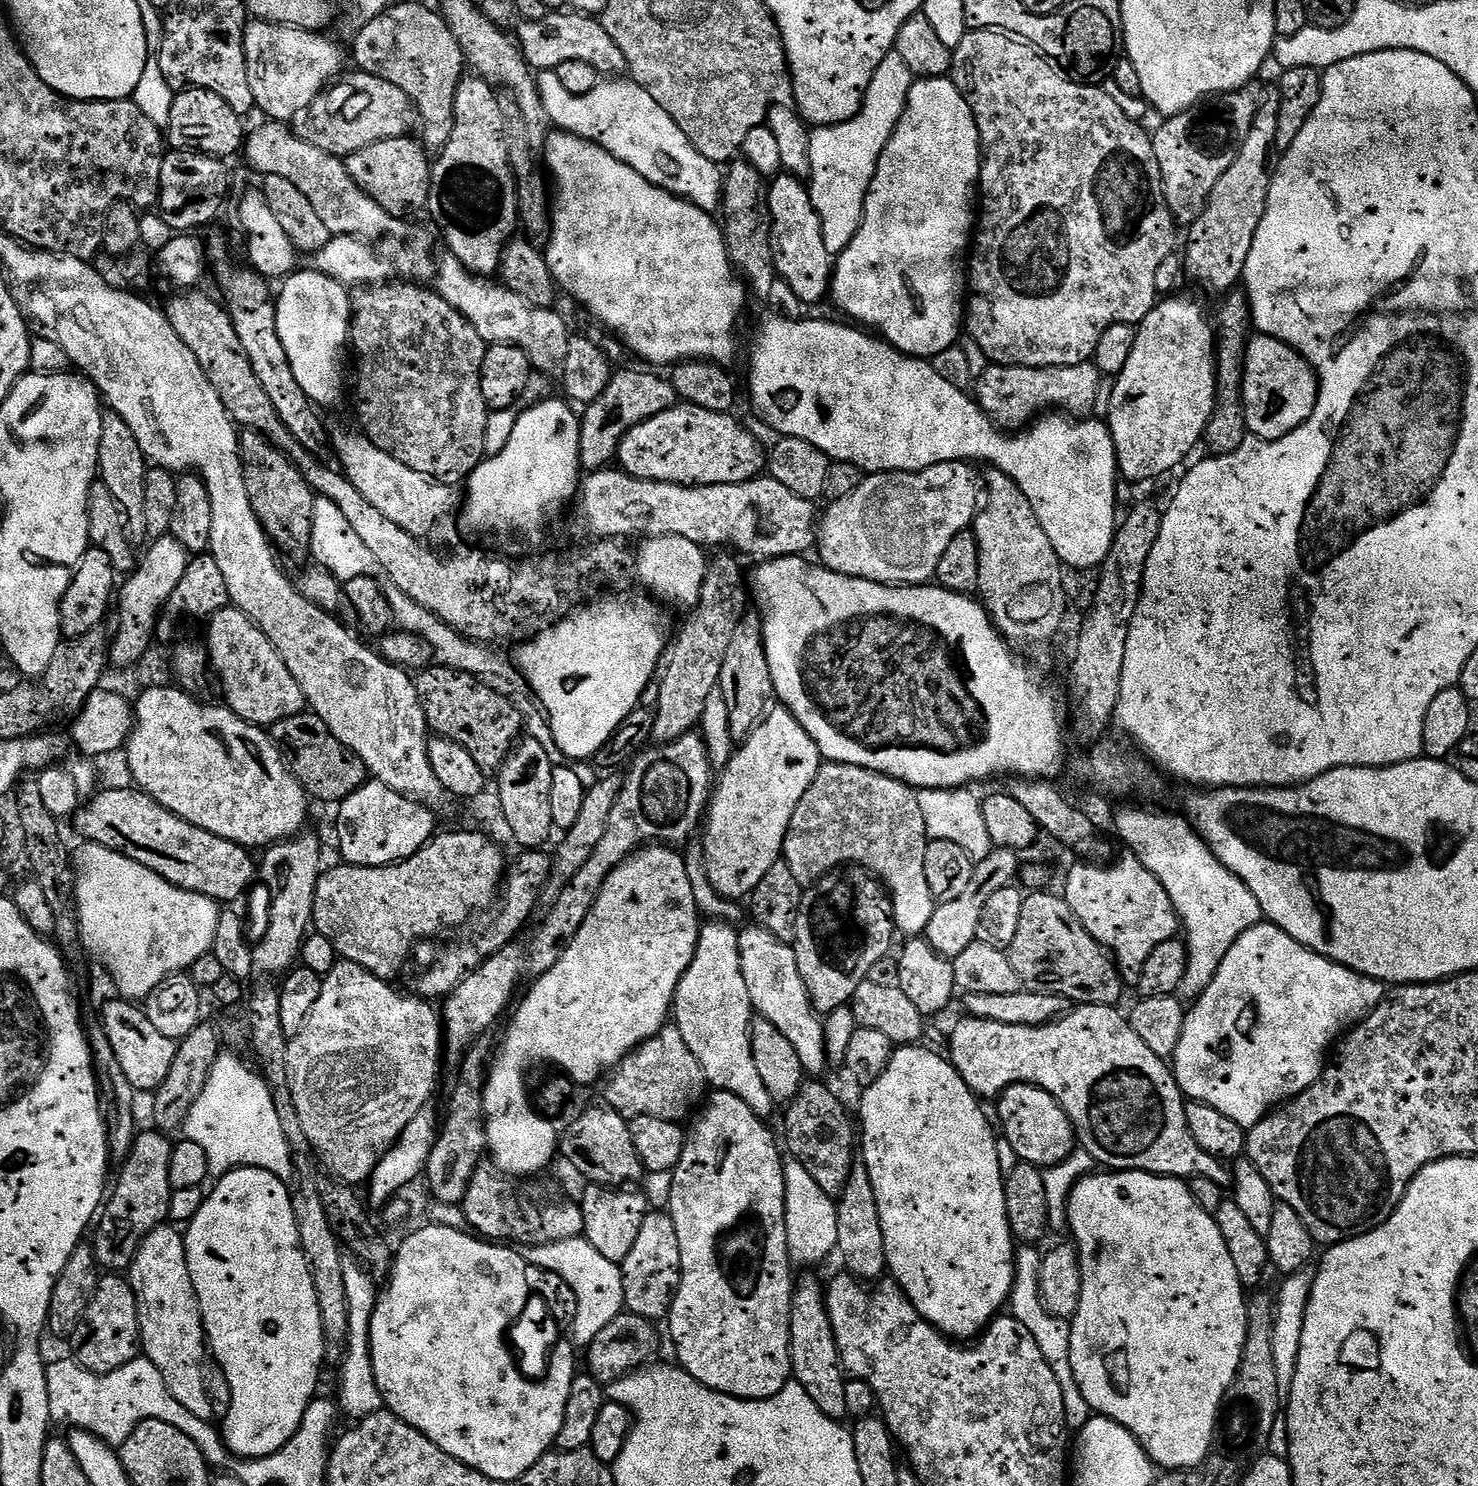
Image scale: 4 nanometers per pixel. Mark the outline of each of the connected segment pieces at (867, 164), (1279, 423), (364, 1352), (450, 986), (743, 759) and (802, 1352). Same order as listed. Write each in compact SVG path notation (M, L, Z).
M895 50L887 52L874 70L874 78L864 95L864 105L858 110L854 118L850 118L841 124L835 124L829 128L813 127L810 132L810 191L812 205L818 210L822 222L822 239L826 241L826 250L833 258L846 251L854 234L864 221L864 207L866 206L866 194L870 190L870 182L874 178L874 170L878 170L878 158L882 158L882 150L886 150L886 142L894 134L902 114L906 110L908 95L912 89L914 77L910 66L906 66L902 54Z
M1253 335L1248 342L1246 362L1244 363L1244 381L1242 398L1246 410L1246 428L1257 440L1281 440L1286 438L1298 426L1302 426L1314 414L1320 383L1316 381L1316 369L1311 368L1307 360L1286 342L1273 336Z
M345 1259L344 1273L346 1301L349 1302L349 1340L344 1361L338 1368L340 1371L338 1408L343 1415L345 1412L352 1422L359 1422L385 1407L384 1395L378 1390L372 1365L372 1315L376 1309L378 1287L376 1288L377 1281L373 1279L368 1269L357 1263L355 1259Z
M526 850L519 853L520 856L513 865L512 863L509 865L505 873L500 912L493 924L488 925L481 932L474 944L478 955L473 956L472 946L468 942L464 943L462 947L456 947L454 953L444 953L440 960L433 962L432 968L426 969L413 982L413 988L411 989L415 995L427 1000L435 1000L434 998L438 1000L448 996L465 979L469 972L472 972L480 964L481 959L492 956L521 935L520 930L533 916L546 884L554 876L555 861L553 855L546 853L547 851L544 850Z
M783 706L773 708L747 740L733 751L732 760L719 773L718 783L710 797L710 807L706 813L708 833L704 836L705 846L702 847L704 869L720 896L737 902L743 901L743 896L744 899L751 897L758 882L766 878L770 866L781 863L790 818L794 818L794 810L798 802L802 802L802 794L810 790L821 763L818 746L810 734L806 734L798 718Z
M812 1276L795 1281L790 1314L790 1354L792 1355L792 1376L814 1398L814 1406L832 1420L843 1421L846 1410L846 1373L840 1362L834 1330L830 1326L826 1288Z

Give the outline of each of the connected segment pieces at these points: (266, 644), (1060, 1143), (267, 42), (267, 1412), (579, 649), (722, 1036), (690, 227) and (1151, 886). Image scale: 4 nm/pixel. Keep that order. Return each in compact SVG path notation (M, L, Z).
M231 606L226 607L210 617L208 626L206 647L210 668L215 679L216 676L220 679L220 688L224 691L223 703L233 714L241 716L247 724L271 726L282 718L290 718L305 711L306 701L294 674L290 674L286 662L282 662L282 658L278 654L278 650L274 650L270 638L266 638L266 634L262 634L262 630L258 630L254 621L246 614L242 614L242 610Z
M1015 1084L999 1096L996 1112L1000 1115L998 1128L1009 1140L1020 1162L1032 1164L1041 1170L1053 1168L1077 1147L1078 1141L1070 1118L1062 1105L1046 1090L1033 1084Z
M252 20L244 30L246 66L250 74L250 90L254 90L254 102L259 111L264 111L269 121L292 122L296 115L307 113L321 92L341 75L340 67L346 60L346 52L339 48L328 34L302 30L294 26L268 24L264 20Z
M236 1168L215 1181L216 1189L209 1191L202 1202L202 1210L194 1214L194 1218L186 1226L183 1233L186 1246L186 1262L190 1266L190 1282L194 1282L196 1297L200 1303L200 1313L204 1323L204 1334L210 1356L220 1363L224 1371L224 1380L228 1383L228 1396L232 1401L228 1404L228 1413L222 1423L222 1435L228 1443L228 1449L235 1456L245 1456L253 1460L277 1452L300 1429L308 1403L317 1395L316 1383L320 1380L320 1367L325 1367L324 1336L322 1318L319 1314L318 1294L314 1294L314 1278L310 1278L310 1266L304 1257L298 1234L298 1222L294 1218L292 1205L293 1193L288 1192L289 1185L280 1180L272 1172L264 1168Z
M620 596L617 600L600 600L597 604L585 603L579 610L569 612L552 627L537 632L517 647L520 649L514 655L515 667L521 677L528 679L529 686L552 719L552 736L556 739L557 753L560 751L572 760L591 761L596 751L619 730L622 721L641 703L670 644L668 628L660 617L661 605L652 600L644 596L627 600Z
M723 922L705 923L700 929L696 956L676 991L674 1027L686 1038L686 1046L698 1058L705 1081L713 1089L742 1098L754 1114L768 1118L774 1105L770 1090L766 1090L754 1066L750 1042L753 1023L754 1009L750 990L746 990L746 978L742 978L737 929Z
M553 131L549 135L548 143L542 149L542 160L554 181L554 203L550 208L552 237L548 239L546 255L557 285L563 291L565 288L574 299L585 304L589 312L597 316L612 331L609 333L619 340L629 353L633 352L634 355L641 356L648 363L645 365L675 366L686 360L728 362L724 360L730 359L736 352L736 323L744 312L744 299L749 299L750 292L745 281L738 275L737 269L732 267L732 259L728 256L728 246L724 241L724 230L718 223L717 217L713 213L705 212L703 208L694 206L683 196L676 196L664 188L651 184L642 174L638 174L638 170L614 158L614 154L610 154L602 146L598 146L592 140L575 136L572 132Z
M1117 855L1103 866L1096 862L1076 862L1080 864L1069 870L1062 895L1074 918L1082 922L1086 934L1090 934L1090 938L1102 945L1108 951L1108 955L1116 961L1120 979L1125 985L1136 986L1140 983L1142 966L1146 966L1146 958L1150 958L1150 953L1162 942L1177 939L1182 925L1179 914L1174 910L1174 902L1170 902L1170 894L1166 894L1166 886L1162 886L1162 882L1158 882L1158 878L1154 878L1154 874L1150 874L1150 870L1142 866L1142 862L1138 862L1136 856L1123 855Z

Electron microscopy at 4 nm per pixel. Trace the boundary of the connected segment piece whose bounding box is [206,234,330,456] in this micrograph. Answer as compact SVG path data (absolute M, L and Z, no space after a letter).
M214 234L207 239L206 256L211 269L212 266L214 268L214 276L224 294L222 298L231 314L242 348L246 350L250 364L254 366L254 374L269 395L270 402L282 418L283 424L311 453L325 455L325 450L330 446L330 434L316 414L317 409L294 378L289 358L278 334L276 303L272 299L272 293L270 294L269 281L255 269L234 266L228 244L220 234Z

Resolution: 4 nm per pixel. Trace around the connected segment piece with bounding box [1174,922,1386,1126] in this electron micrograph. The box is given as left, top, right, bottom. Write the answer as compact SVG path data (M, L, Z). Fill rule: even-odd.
M1267 922L1258 923L1250 930L1246 930L1246 934L1238 937L1234 942L1234 946L1230 946L1230 954L1226 954L1226 958L1222 958L1222 966L1218 966L1218 974L1214 974L1214 982L1210 982L1210 986L1206 986L1203 994L1187 1009L1184 1025L1182 1026L1182 1038L1178 1038L1178 1050L1174 1057L1176 1081L1180 1083L1185 1097L1189 1101L1215 1104L1218 1111L1226 1114L1226 1118L1236 1120L1239 1124L1245 1126L1257 1124L1262 1117L1269 1115L1277 1106L1291 1100L1293 1096L1307 1092L1308 1087L1320 1076L1322 1065L1325 1063L1333 1045L1349 1029L1359 1024L1361 1020L1366 1019L1384 1001L1385 995L1385 981L1375 980L1369 976L1362 975L1361 972L1350 970L1341 964L1335 964L1333 960L1328 960L1322 954L1302 946L1278 926Z

